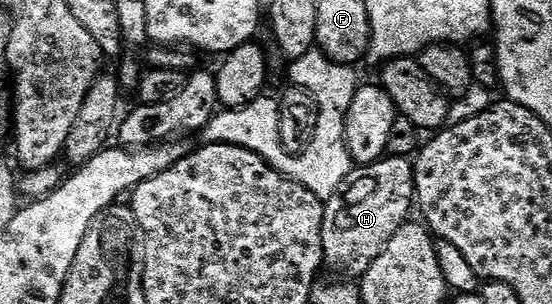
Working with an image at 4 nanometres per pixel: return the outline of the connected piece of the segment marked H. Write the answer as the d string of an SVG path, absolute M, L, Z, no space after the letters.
M389 157L353 168L350 175L334 191L329 201L324 202L322 215L322 251L324 252L324 265L332 268L336 273L349 273L349 278L359 279L365 271L372 266L374 259L382 255L386 243L394 239L394 235L409 220L408 212L413 212L414 198L416 196L416 174L414 165L407 157Z

